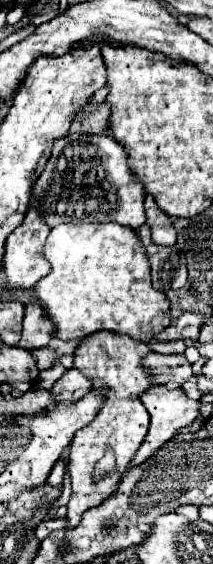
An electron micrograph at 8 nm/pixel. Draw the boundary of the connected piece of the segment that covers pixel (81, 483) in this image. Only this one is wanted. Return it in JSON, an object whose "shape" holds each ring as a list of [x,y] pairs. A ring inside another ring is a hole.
{"shape":[[[95,332],[91,336],[87,336],[87,340],[83,340],[73,354],[75,368],[91,380],[93,390],[103,388],[107,394],[105,394],[105,402],[99,408],[95,420],[89,426],[75,432],[71,446],[69,446],[67,470],[71,476],[73,494],[67,504],[67,526],[65,528],[79,526],[83,512],[103,504],[103,500],[107,500],[109,496],[113,496],[117,492],[117,484],[121,482],[123,474],[127,472],[129,462],[133,460],[141,442],[147,436],[149,416],[139,400],[139,392],[143,392],[143,388],[149,388],[153,384],[151,376],[147,376],[147,370],[141,368],[141,364],[139,364],[143,360],[143,356],[147,356],[147,352],[149,352],[147,342],[129,340],[129,336],[119,336],[113,332]],[[107,450],[115,452],[117,468],[115,468],[115,472],[105,474],[95,480],[93,478],[95,464],[105,456]]]}

